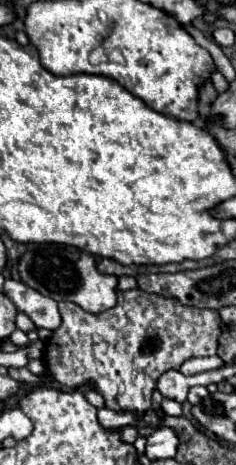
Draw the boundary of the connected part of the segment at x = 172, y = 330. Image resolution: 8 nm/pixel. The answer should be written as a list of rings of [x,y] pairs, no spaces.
[[[142,289],[118,291],[118,301],[112,309],[102,313],[88,313],[76,303],[60,301],[62,325],[52,333],[44,361],[48,371],[62,387],[76,387],[82,383],[94,383],[96,391],[106,399],[108,409],[134,409],[144,415],[152,407],[152,393],[156,381],[168,369],[180,369],[180,365],[192,357],[210,357],[216,355],[218,335],[220,335],[220,315],[214,309],[186,307],[176,299],[166,299],[160,295],[144,293]]]

